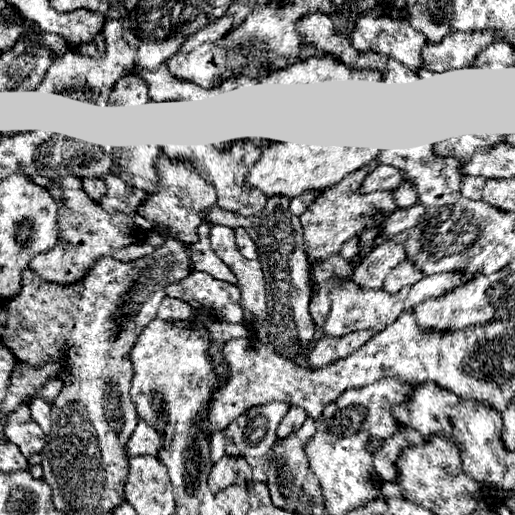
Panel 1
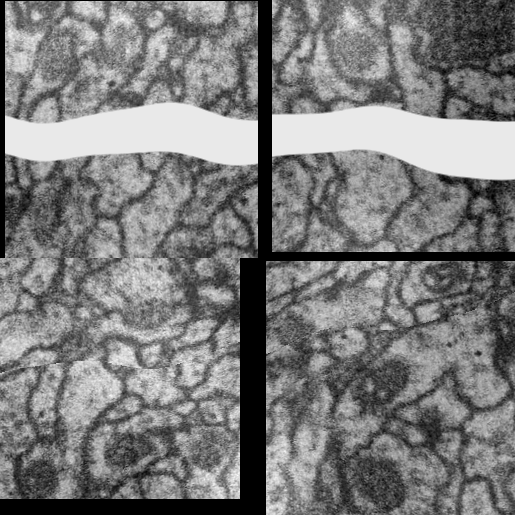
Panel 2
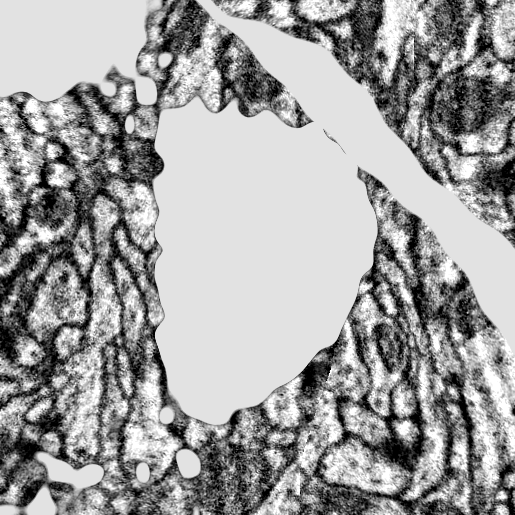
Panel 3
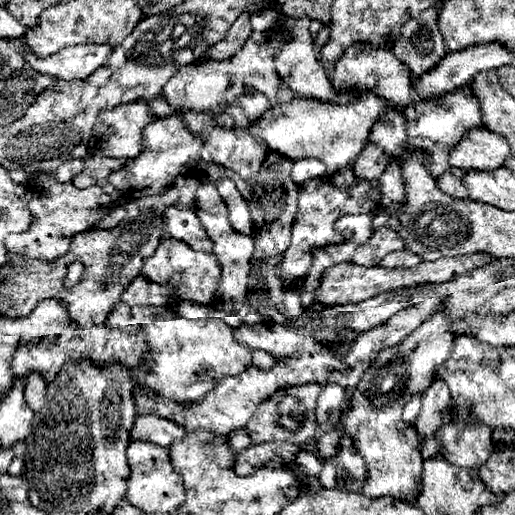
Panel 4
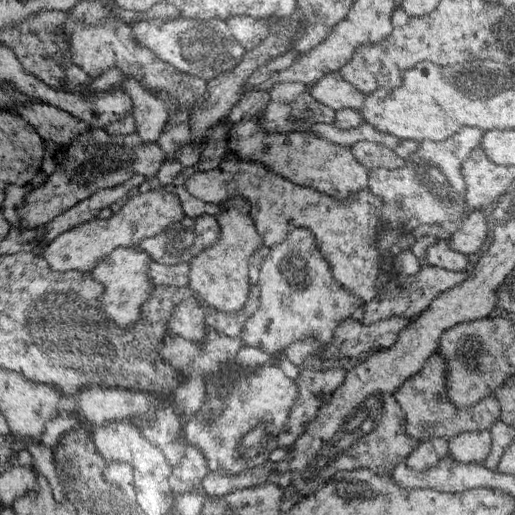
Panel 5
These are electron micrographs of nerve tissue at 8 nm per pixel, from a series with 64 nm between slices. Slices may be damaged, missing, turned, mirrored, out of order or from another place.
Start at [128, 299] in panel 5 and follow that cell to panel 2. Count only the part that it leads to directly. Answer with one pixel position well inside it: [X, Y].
[321, 73]

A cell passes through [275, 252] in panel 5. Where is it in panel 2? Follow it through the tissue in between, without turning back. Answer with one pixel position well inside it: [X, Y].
[304, 327]

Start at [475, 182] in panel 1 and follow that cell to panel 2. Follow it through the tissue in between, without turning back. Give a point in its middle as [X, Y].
[173, 463]

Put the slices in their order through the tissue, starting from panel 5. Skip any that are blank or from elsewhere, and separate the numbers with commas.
5, 3, 2, 4, 1

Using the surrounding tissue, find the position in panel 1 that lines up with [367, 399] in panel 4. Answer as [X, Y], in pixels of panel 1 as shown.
[324, 427]

